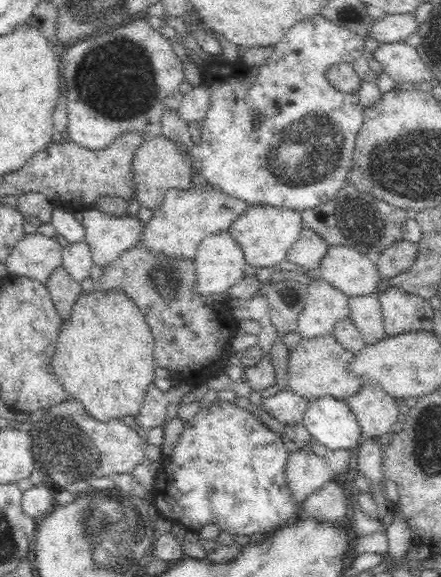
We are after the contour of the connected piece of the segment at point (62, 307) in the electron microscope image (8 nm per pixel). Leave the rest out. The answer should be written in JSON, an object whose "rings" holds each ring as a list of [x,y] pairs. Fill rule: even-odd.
{"rings":[[[63,265],[58,266],[44,283],[55,303],[59,317],[64,320],[71,314],[76,298],[82,293],[81,284],[75,281]]]}

